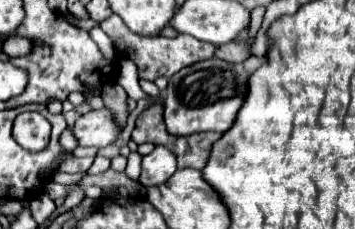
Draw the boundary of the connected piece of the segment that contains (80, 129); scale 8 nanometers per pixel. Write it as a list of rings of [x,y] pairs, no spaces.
[[[108,107],[84,113],[74,123],[74,135],[78,137],[80,145],[92,145],[98,149],[114,143],[120,137],[120,133],[122,127]]]

